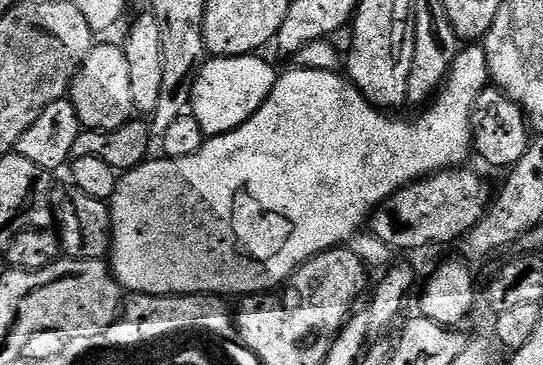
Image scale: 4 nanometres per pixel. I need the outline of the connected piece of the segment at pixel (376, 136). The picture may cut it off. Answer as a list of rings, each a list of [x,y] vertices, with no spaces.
[[[464,46],[459,49],[456,55],[456,60],[452,64],[452,69],[448,74],[446,80],[444,80],[439,92],[435,95],[434,99],[421,111],[421,116],[417,120],[399,120],[399,115],[389,114],[387,111],[375,108],[369,100],[359,92],[355,84],[351,80],[345,78],[343,75],[339,76],[339,71],[333,70],[330,72],[324,72],[320,68],[305,68],[303,66],[296,66],[293,72],[288,72],[279,77],[276,81],[276,85],[273,86],[273,90],[269,97],[266,98],[264,104],[258,111],[253,114],[250,119],[238,126],[232,132],[223,133],[221,136],[210,136],[205,139],[202,150],[198,150],[198,154],[190,154],[186,158],[174,158],[169,160],[167,158],[149,158],[144,161],[143,164],[139,164],[136,168],[125,171],[123,175],[119,177],[116,185],[116,192],[112,195],[110,201],[110,211],[112,214],[112,246],[110,249],[110,267],[112,275],[116,277],[116,281],[120,284],[121,289],[127,290],[132,294],[143,294],[145,296],[199,296],[201,294],[225,294],[224,292],[233,292],[236,298],[243,298],[253,294],[259,294],[262,292],[273,291],[281,285],[285,280],[289,280],[291,276],[296,272],[297,268],[301,264],[305,264],[310,258],[314,258],[318,254],[322,254],[326,250],[331,248],[339,248],[347,245],[352,235],[361,231],[365,227],[366,221],[369,219],[371,213],[375,212],[381,204],[384,204],[388,199],[398,191],[399,188],[405,188],[408,184],[412,184],[416,180],[422,180],[425,176],[431,176],[433,172],[441,172],[443,168],[458,168],[465,163],[464,160],[469,155],[473,155],[474,147],[472,144],[472,107],[474,102],[478,98],[478,94],[482,94],[482,90],[489,87],[490,77],[488,74],[488,63],[486,62],[486,54],[483,47],[480,46]]]

